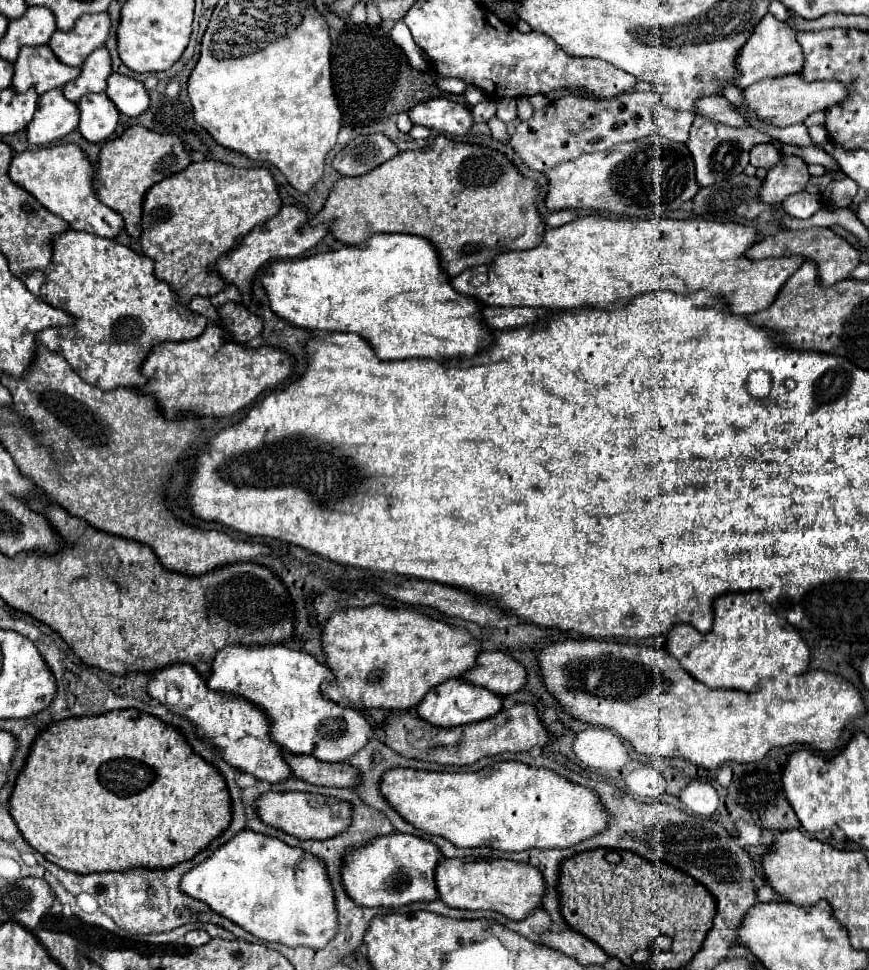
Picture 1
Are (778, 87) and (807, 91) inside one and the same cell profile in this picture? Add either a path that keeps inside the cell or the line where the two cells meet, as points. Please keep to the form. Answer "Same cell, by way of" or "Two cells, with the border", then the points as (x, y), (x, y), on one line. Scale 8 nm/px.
Same cell, by way of (788, 82)

